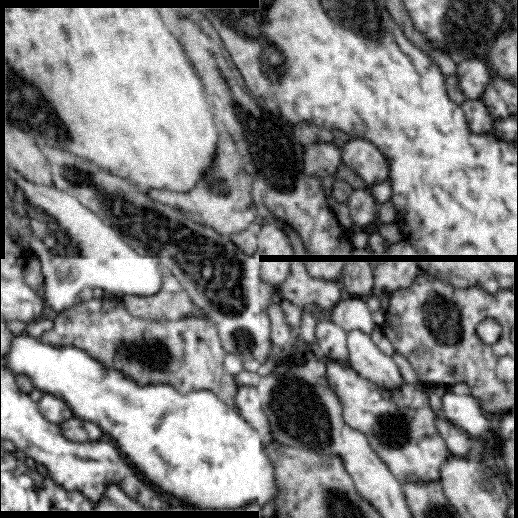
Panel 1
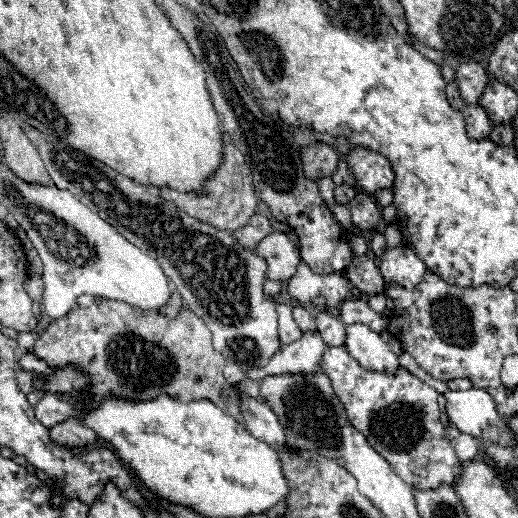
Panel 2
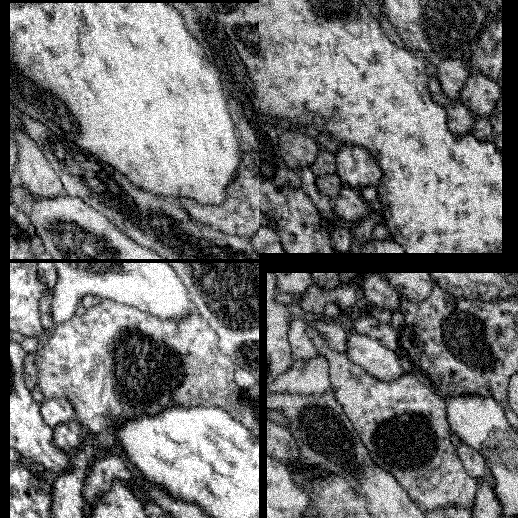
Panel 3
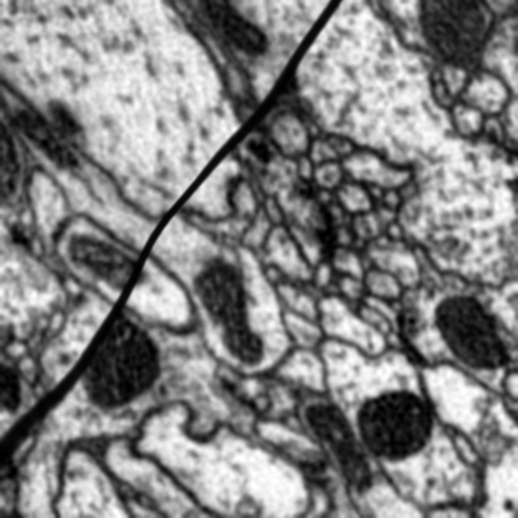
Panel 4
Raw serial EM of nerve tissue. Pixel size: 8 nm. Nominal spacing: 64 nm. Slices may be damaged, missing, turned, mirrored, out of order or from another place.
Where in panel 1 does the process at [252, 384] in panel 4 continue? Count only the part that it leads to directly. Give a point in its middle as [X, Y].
[303, 408]

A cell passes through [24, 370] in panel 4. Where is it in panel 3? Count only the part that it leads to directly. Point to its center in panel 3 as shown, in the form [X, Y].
[31, 373]

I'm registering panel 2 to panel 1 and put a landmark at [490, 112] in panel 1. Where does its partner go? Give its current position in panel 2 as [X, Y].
[491, 117]

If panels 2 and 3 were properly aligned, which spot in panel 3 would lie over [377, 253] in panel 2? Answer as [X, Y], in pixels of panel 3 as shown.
[361, 247]

